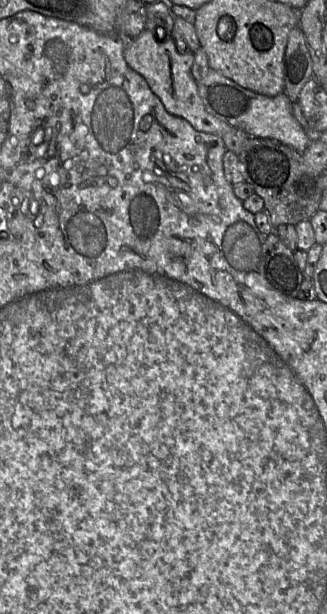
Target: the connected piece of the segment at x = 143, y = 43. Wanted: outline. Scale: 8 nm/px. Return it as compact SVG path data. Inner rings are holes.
M145 29L138 37L127 41L124 59L131 70L144 78L165 110L187 121L195 130L221 137L233 129L238 129L214 117L206 110L199 97L197 83L191 75L193 53L179 53L172 37L158 41L153 32Z

